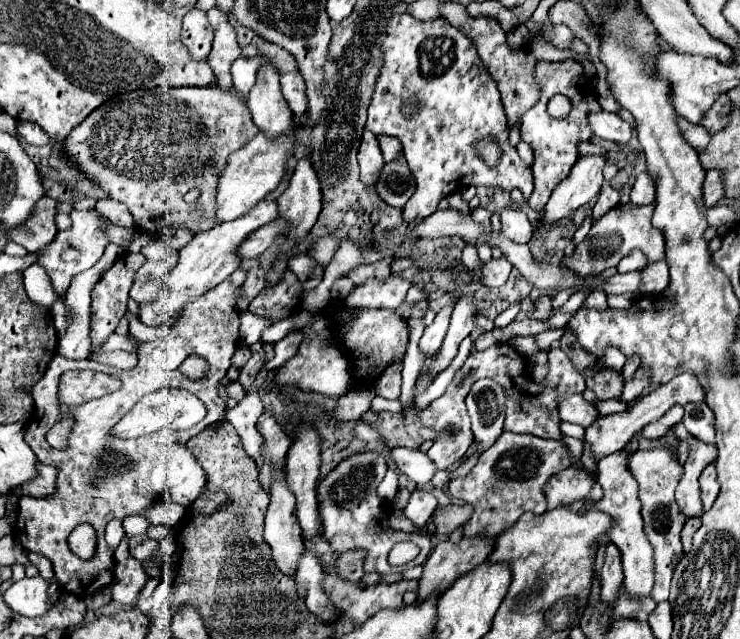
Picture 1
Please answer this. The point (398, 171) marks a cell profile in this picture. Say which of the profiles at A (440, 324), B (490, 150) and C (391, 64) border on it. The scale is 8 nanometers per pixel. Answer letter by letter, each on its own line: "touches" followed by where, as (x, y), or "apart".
A: apart
B: apart
C: touches (413, 178)

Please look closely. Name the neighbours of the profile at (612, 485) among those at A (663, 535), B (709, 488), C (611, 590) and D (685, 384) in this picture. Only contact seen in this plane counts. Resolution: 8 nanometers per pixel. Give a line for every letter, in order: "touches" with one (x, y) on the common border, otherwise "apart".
A: touches (643, 525)
B: apart
C: touches (621, 560)
D: touches (610, 454)

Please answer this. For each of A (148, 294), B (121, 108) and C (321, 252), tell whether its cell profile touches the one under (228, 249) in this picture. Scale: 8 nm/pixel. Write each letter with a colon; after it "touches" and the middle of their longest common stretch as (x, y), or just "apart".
A: touches (160, 289)
B: touches (205, 230)
C: apart

